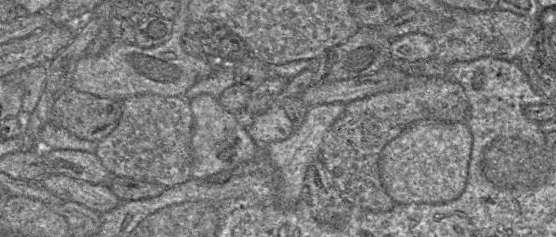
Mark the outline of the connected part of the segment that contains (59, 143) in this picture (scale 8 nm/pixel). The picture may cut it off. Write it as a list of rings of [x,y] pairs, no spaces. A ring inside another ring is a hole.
[[[48,122],[39,133],[38,144],[43,149],[76,150],[95,154],[98,142],[79,139],[66,129]]]

